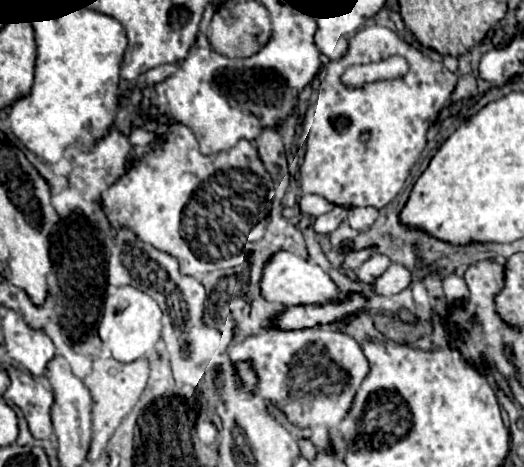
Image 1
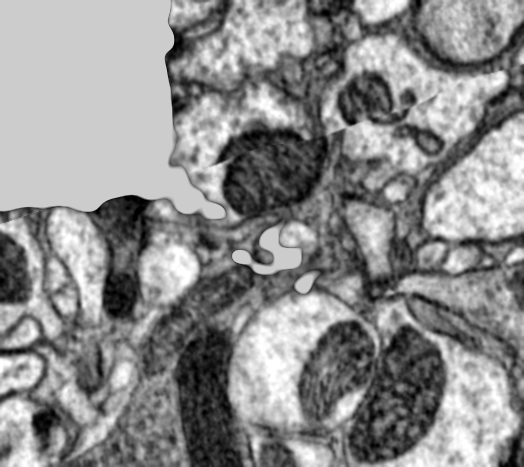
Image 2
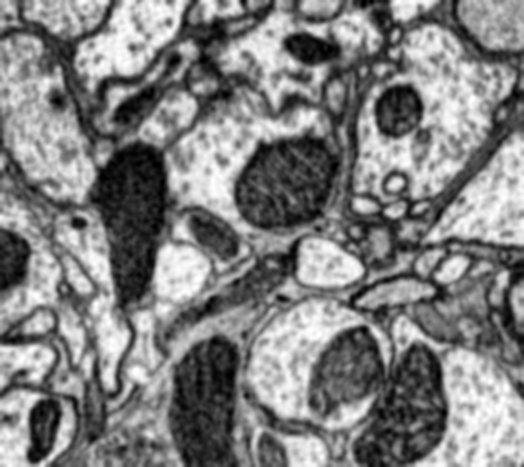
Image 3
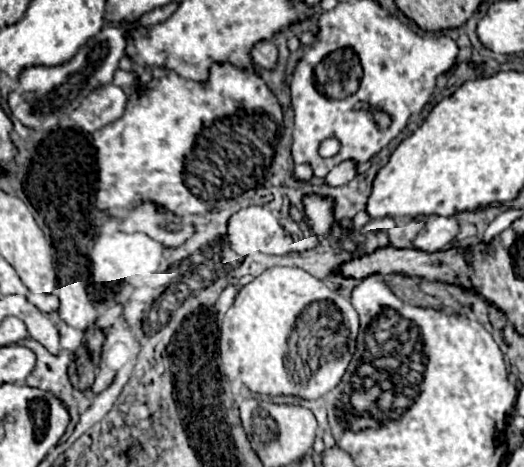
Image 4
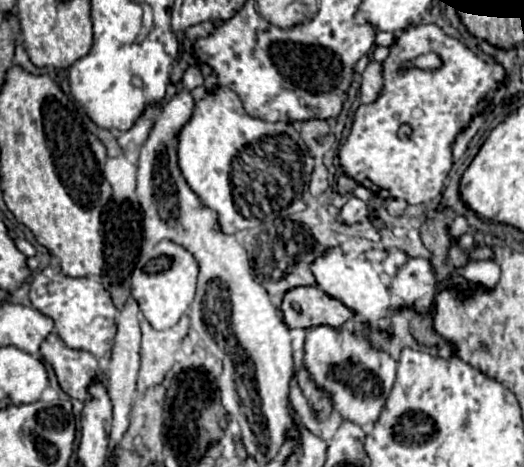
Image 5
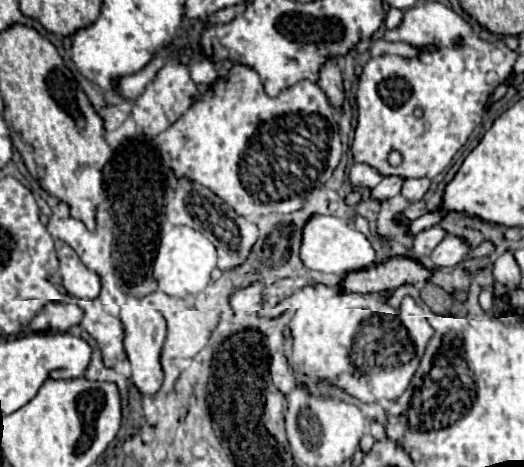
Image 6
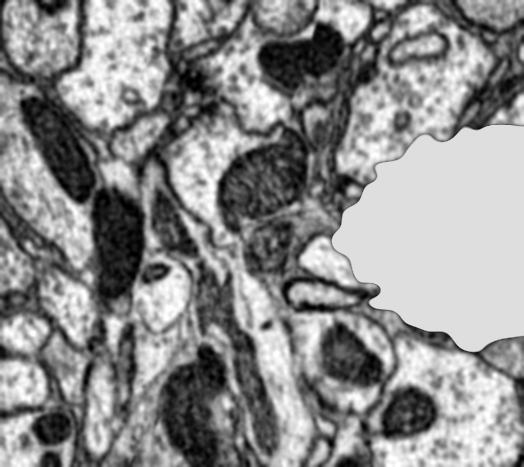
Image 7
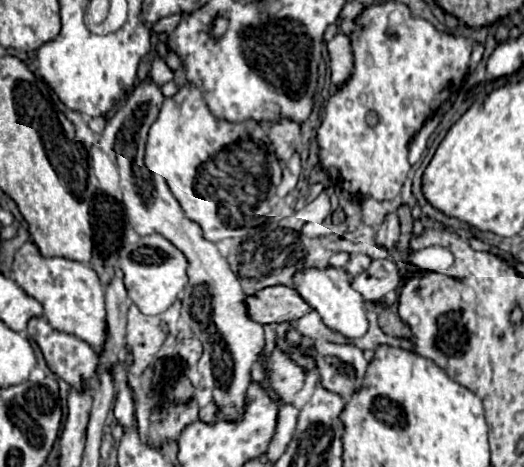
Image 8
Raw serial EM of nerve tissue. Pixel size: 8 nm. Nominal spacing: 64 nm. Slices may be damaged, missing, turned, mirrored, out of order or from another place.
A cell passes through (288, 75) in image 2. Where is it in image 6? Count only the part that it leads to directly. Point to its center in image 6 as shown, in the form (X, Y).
(331, 77)

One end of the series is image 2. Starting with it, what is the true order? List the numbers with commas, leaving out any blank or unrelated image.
2, 4, 3, 6, 1, 7, 5, 8

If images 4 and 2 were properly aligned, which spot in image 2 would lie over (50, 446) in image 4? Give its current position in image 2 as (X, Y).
(54, 463)

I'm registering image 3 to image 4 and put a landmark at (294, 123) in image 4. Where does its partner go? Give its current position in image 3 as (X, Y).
(353, 157)

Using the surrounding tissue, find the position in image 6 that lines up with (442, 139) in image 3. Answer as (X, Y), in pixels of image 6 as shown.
(437, 116)

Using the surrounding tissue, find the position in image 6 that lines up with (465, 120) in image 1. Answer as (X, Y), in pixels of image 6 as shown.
(521, 99)

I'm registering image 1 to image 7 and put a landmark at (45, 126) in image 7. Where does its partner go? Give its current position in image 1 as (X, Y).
(3, 165)

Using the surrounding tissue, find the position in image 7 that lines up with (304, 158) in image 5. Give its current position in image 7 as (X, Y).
(305, 158)

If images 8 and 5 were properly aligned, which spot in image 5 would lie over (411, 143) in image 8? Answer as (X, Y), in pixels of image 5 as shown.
(452, 148)

